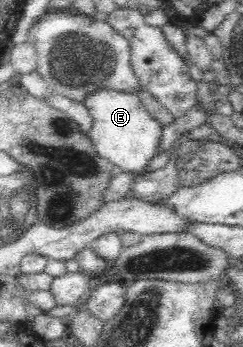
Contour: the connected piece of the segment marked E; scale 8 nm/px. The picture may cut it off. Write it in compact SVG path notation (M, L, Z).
M94 89L82 100L94 119L94 126L88 134L97 153L108 159L118 171L134 170L141 172L154 156L157 142L163 127L146 109L138 94L122 89Z

